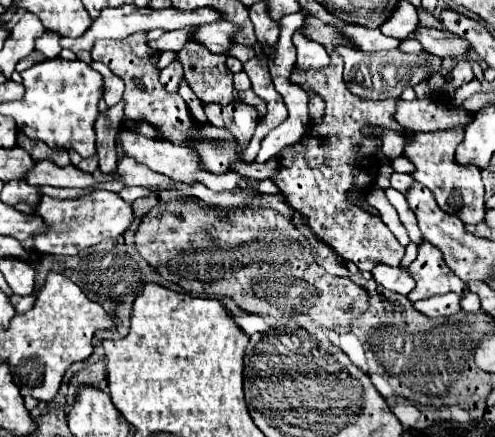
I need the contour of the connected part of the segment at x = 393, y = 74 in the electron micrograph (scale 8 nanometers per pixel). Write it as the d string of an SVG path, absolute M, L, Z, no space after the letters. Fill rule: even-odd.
M340 47L338 53L344 57L344 63L346 63L344 81L346 81L348 89L362 99L400 97L400 93L406 87L414 87L432 75L430 65L428 65L428 53L412 55L412 53L402 53L400 49L366 53L366 51L356 51L356 49L348 49L348 47Z

